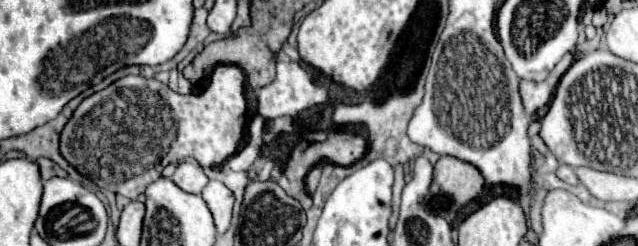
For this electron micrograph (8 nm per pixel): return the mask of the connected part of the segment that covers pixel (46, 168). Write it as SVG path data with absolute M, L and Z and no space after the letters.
M40 158L40 160L36 160L36 162L38 162L38 166L40 166L42 180L50 180L50 178L54 178L54 176L60 176L60 170L56 168L56 164L54 164L52 160Z

